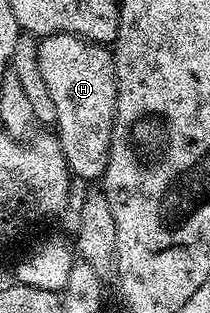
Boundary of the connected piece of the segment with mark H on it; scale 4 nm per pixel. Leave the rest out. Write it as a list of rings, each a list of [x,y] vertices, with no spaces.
[[[47,34],[38,41],[39,70],[51,92],[51,101],[55,104],[55,133],[61,141],[63,156],[70,171],[81,178],[100,179],[107,168],[111,132],[117,111],[117,77],[113,63],[113,51],[102,43],[89,42],[74,34]]]

